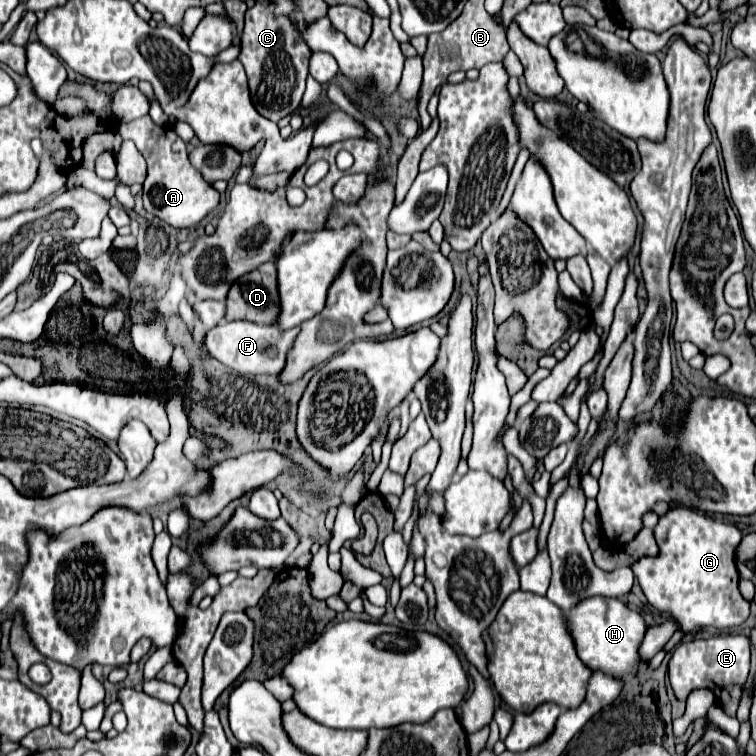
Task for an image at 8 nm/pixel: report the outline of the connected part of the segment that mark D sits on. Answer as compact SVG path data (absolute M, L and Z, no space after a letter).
M264 263L252 273L234 281L226 307L226 321L248 319L254 323L276 325L276 317L280 315L276 265Z

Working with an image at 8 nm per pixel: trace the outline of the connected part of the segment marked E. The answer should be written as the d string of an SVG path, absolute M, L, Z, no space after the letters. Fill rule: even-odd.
M718 635L710 639L684 641L676 647L670 663L668 677L678 701L686 701L690 691L708 689L726 715L736 717L738 703L744 693L744 683L750 671L750 641L744 635Z

